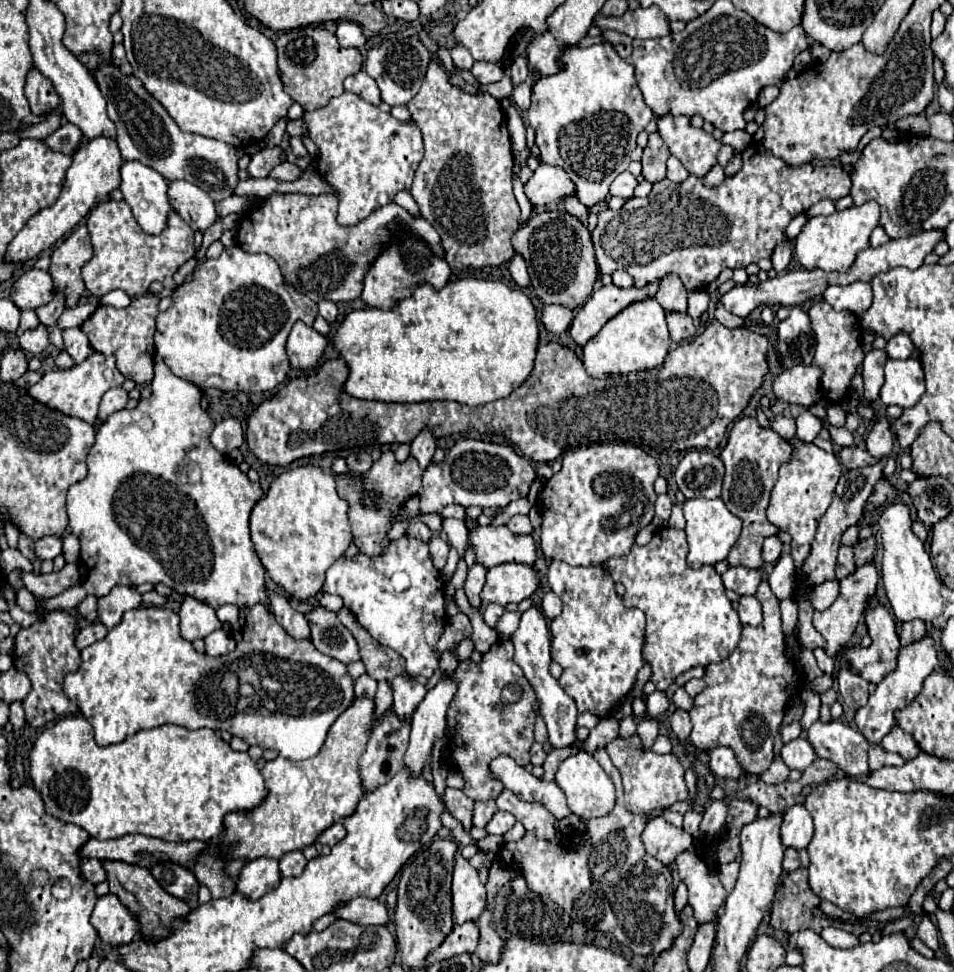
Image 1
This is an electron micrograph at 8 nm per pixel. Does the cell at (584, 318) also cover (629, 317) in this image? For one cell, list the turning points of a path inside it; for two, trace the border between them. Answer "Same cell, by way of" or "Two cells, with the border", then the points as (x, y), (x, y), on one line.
Two cells, with the border (583, 347), (600, 332), (602, 326), (610, 318), (619, 314), (628, 304), (654, 297)

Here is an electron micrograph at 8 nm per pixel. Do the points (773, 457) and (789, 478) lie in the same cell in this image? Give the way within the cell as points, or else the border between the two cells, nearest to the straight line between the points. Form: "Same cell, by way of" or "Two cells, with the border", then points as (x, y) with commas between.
Two cells, with the border (781, 531), (780, 528), (774, 526), (768, 520), (767, 509), (772, 490), (779, 476), (780, 466), (792, 461), (793, 448), (790, 441)

